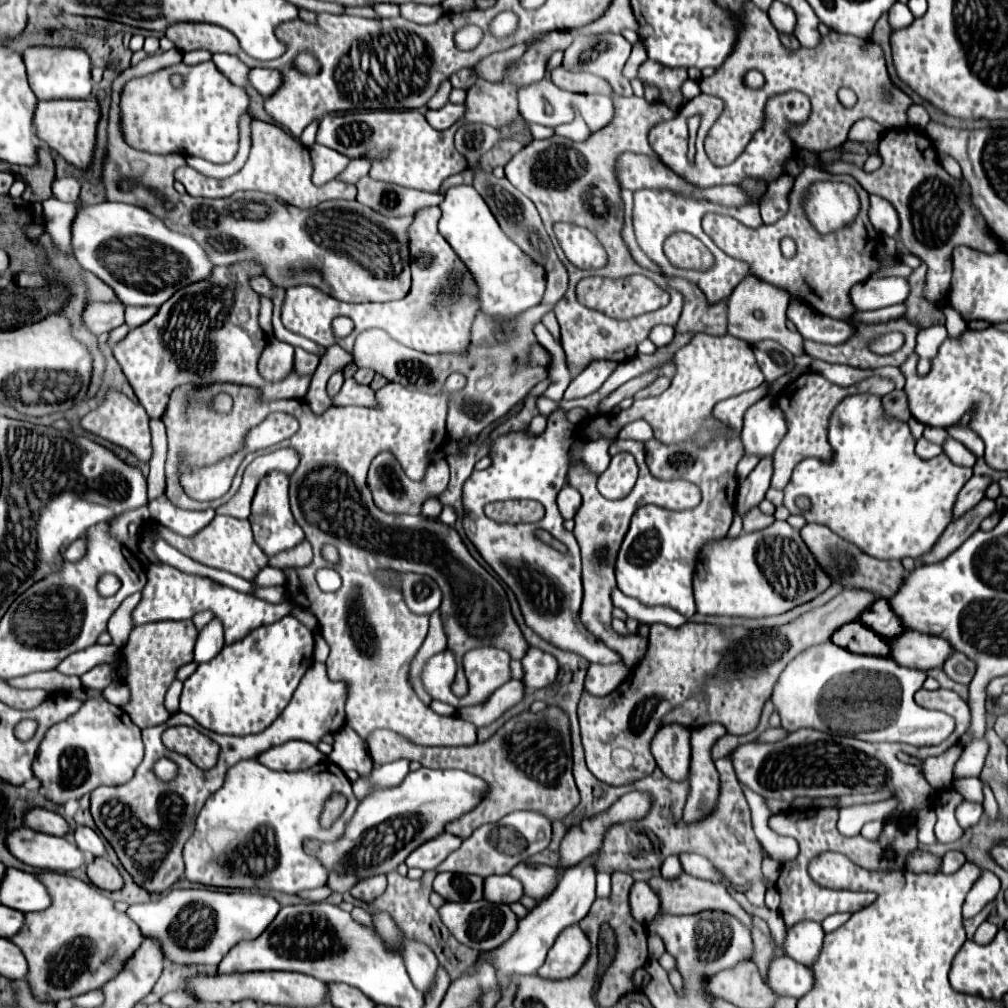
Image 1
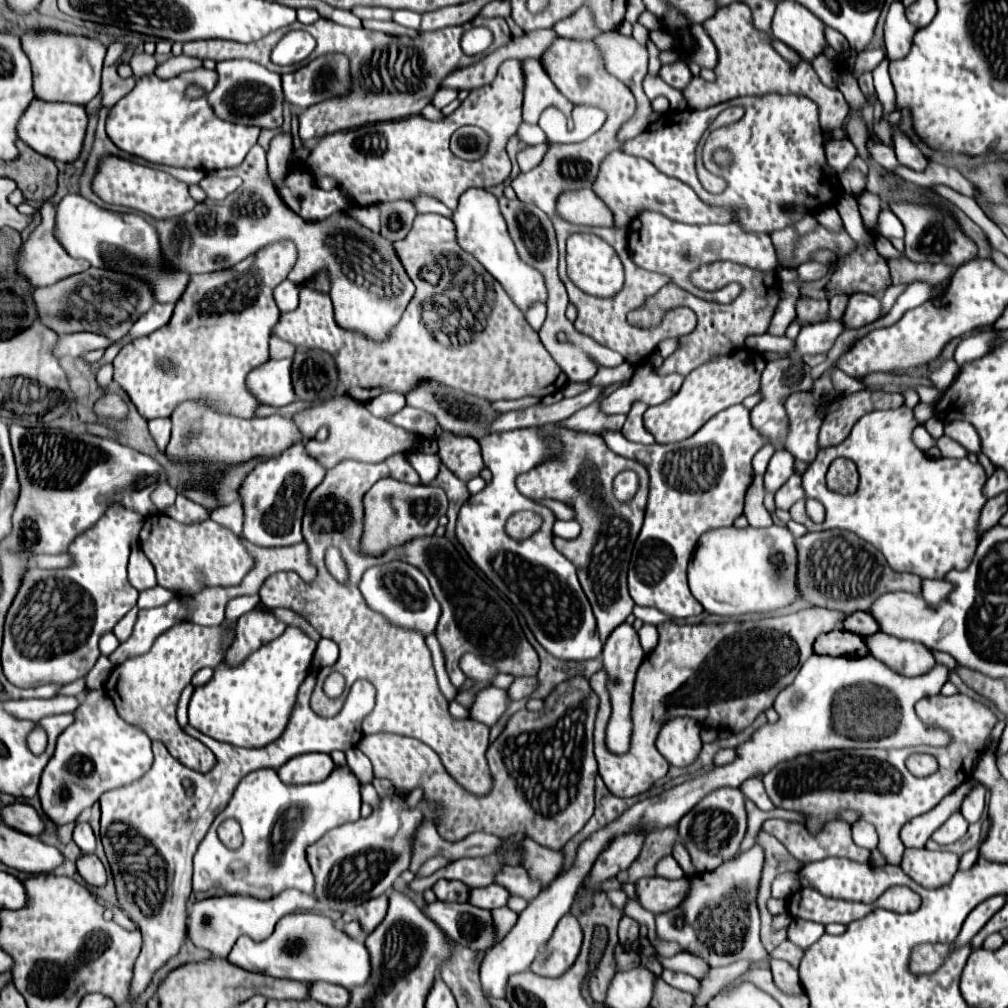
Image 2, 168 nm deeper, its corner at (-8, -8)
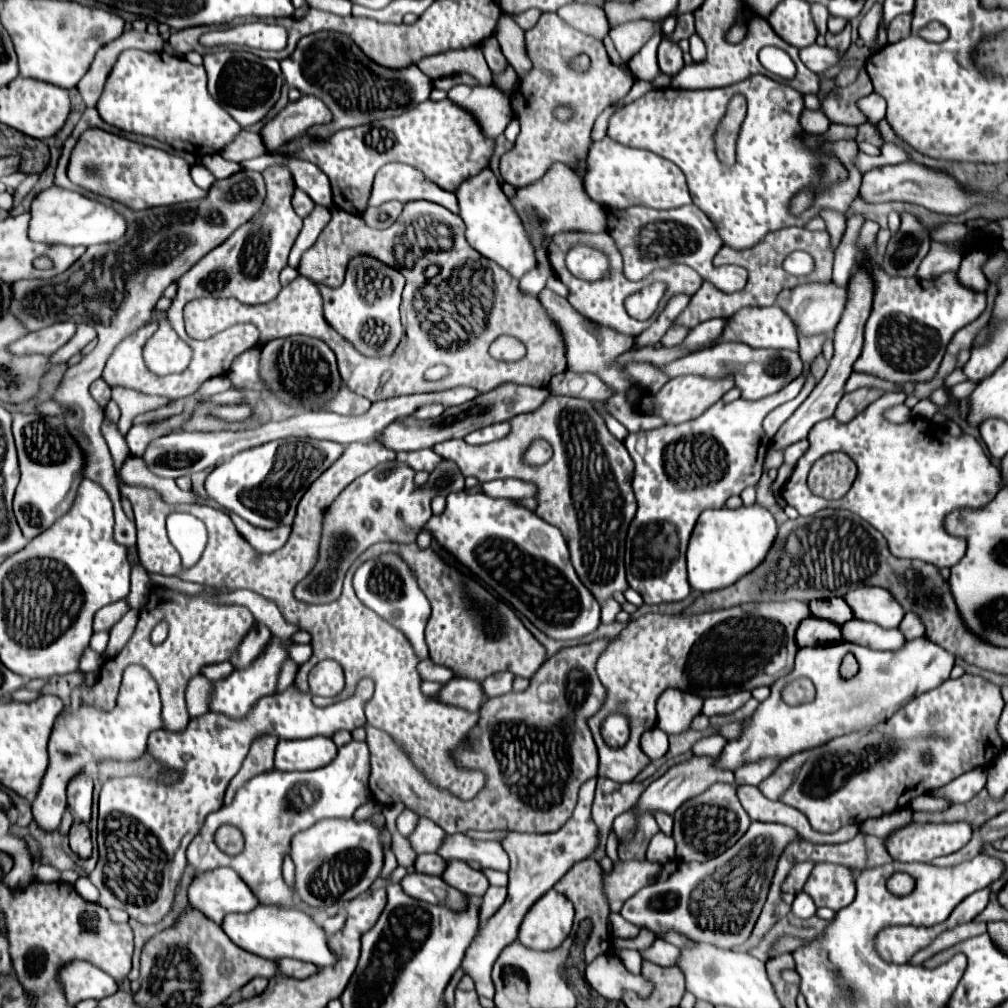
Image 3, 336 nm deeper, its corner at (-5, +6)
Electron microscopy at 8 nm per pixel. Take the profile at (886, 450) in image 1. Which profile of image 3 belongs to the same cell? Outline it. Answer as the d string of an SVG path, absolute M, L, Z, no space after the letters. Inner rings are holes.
M886 393L850 423L840 423L830 417L814 425L808 433L810 447L796 463L780 495L804 517L830 505L840 505L840 509L856 513L882 531L894 557L928 561L940 569L954 567L966 553L966 541L950 537L942 527L942 519L958 507L982 507L992 501L1002 485L1000 469L990 463L982 445L972 435L962 433L954 437L946 433L944 425L938 425L936 437L934 421L912 417L912 421L894 425L882 417L884 411ZM832 451L844 451L858 467L852 489L840 501L816 497L806 485L812 463Z

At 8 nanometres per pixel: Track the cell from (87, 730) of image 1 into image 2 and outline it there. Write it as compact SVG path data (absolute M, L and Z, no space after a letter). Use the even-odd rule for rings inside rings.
M89 691L75 715L77 721L59 735L55 755L43 769L39 783L41 807L57 825L75 821L99 795L135 783L151 767L151 739L139 727L125 723L103 691Z

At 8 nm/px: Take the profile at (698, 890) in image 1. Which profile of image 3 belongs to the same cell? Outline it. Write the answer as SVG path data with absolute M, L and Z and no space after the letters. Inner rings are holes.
M616 861L612 871L602 875L604 881L604 895L608 899L610 911L618 913L626 899L638 893L642 887L654 881L660 873L658 863L650 861Z

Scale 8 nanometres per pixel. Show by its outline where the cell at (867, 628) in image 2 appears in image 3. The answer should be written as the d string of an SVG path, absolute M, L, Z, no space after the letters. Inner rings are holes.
M838 597L822 599L822 601L814 601L812 599L812 601L808 601L808 609L810 609L812 617L826 619L826 621L832 621L836 625L844 625L846 621L850 621L854 617L850 607Z

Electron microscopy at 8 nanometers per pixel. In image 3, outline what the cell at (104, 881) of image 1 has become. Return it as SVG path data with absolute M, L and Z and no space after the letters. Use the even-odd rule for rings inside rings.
M74 823L70 833L68 833L68 839L70 839L70 849L74 853L78 853L82 859L88 859L90 853L92 853L92 841L90 841L90 829L86 823Z

